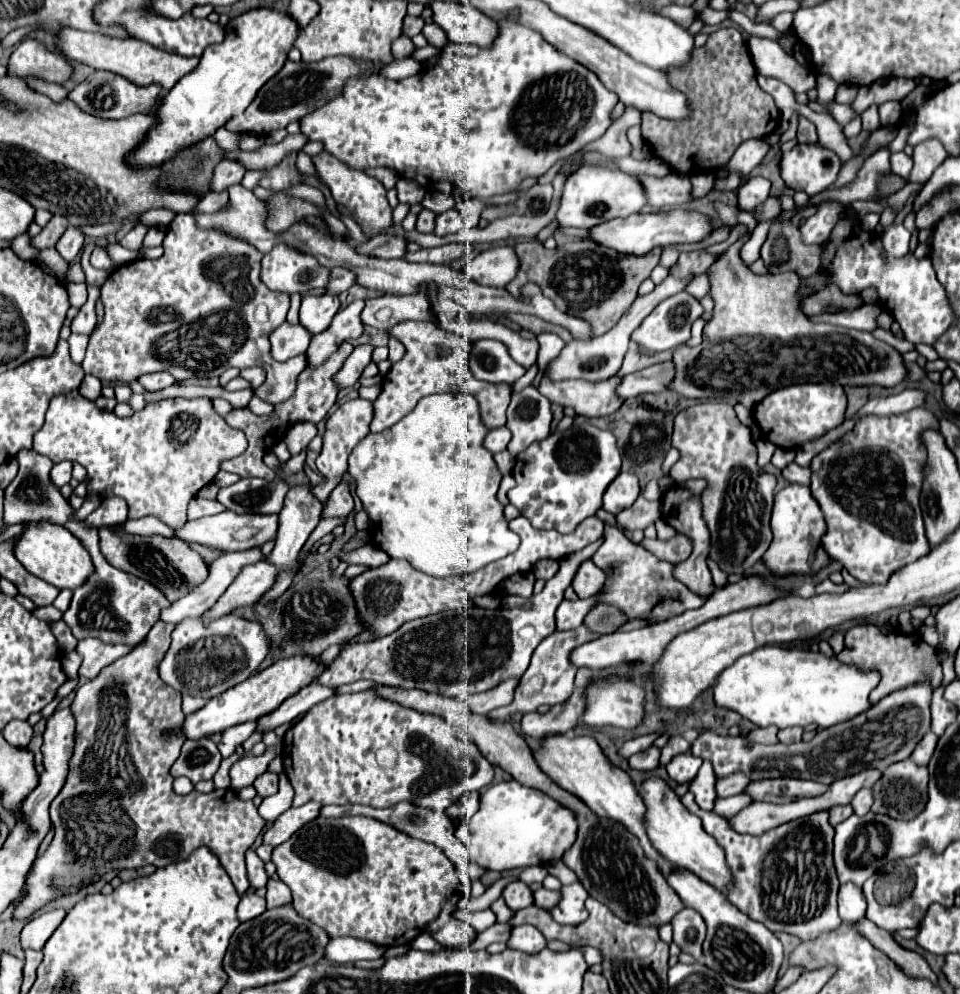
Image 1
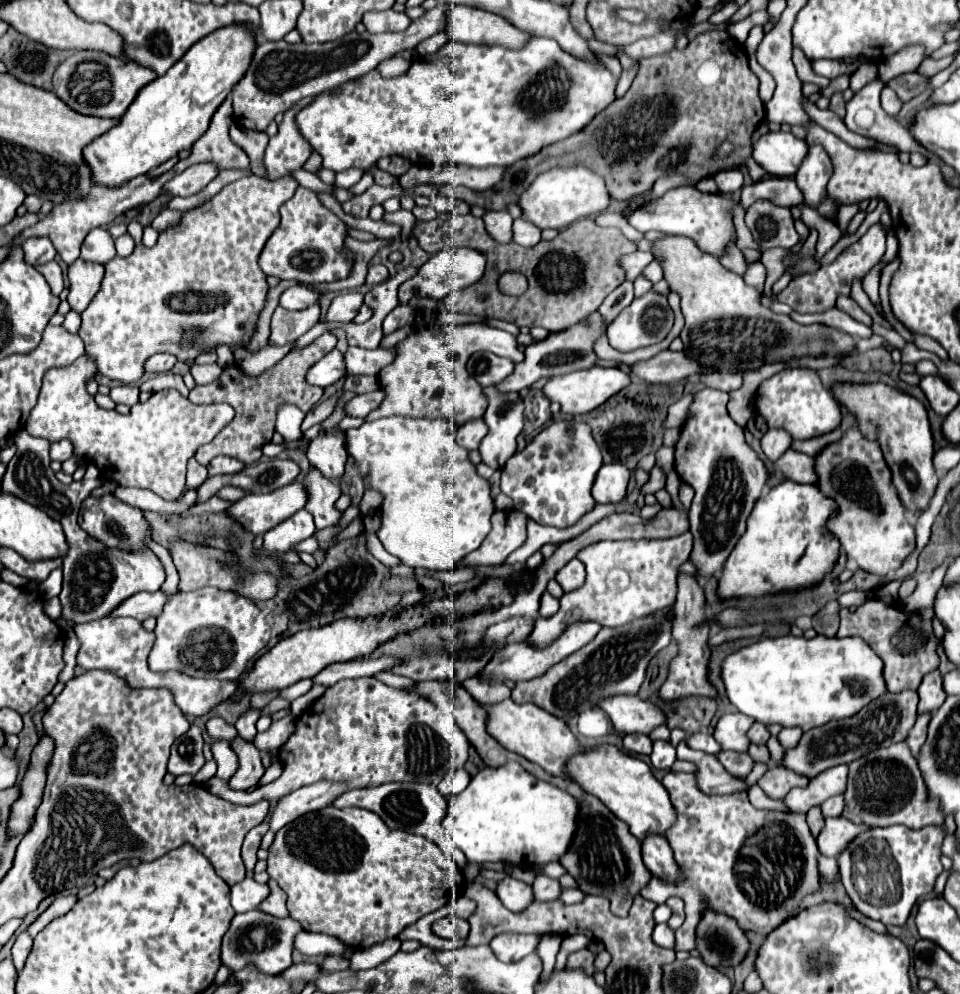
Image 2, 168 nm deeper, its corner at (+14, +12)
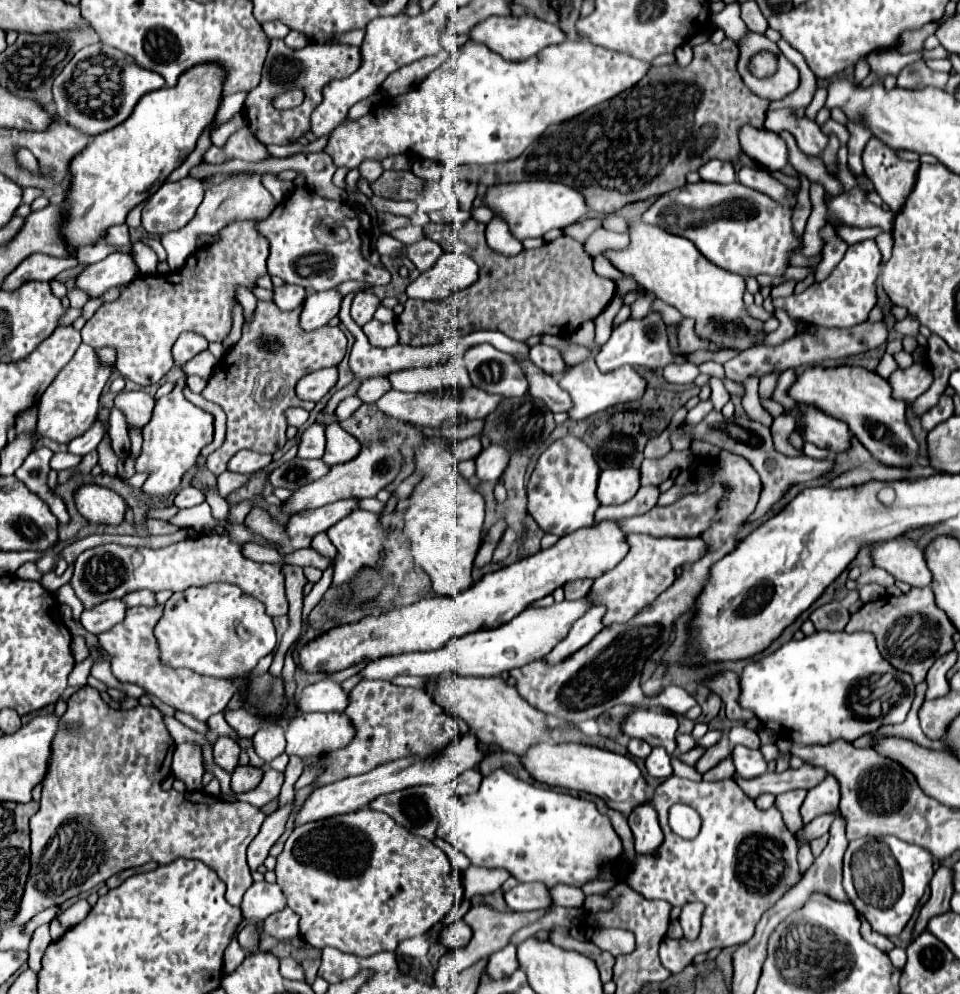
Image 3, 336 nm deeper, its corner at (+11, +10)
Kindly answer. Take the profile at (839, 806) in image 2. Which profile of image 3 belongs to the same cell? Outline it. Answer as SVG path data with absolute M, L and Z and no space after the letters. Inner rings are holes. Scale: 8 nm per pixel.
M825 814L825 816L819 816L819 818L811 820L811 822L803 828L799 842L807 842L807 844L809 844L811 840L815 840L815 838L827 834L833 820L835 820L835 814Z

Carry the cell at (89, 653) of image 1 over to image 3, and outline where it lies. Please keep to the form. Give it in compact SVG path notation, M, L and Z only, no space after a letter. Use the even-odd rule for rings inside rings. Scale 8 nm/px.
M137 606L127 610L127 618L119 622L109 632L99 634L99 644L111 654L111 668L119 682L131 682L143 686L149 694L157 696L161 702L169 704L175 710L193 714L197 720L205 722L209 716L223 712L229 704L229 700L235 694L235 686L227 680L211 678L211 676L199 676L193 670L179 668L163 668L163 662L159 662L159 644L153 634L155 624L163 616L163 606Z

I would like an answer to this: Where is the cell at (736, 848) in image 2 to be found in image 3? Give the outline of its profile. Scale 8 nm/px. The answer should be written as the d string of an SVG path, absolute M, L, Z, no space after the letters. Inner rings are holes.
M671 776L661 786L657 786L651 802L659 814L661 830L665 836L663 846L659 846L655 854L639 854L639 858L635 858L635 866L627 870L625 882L649 900L667 900L673 906L683 906L687 902L705 904L703 926L697 940L687 942L685 938L681 940L665 938L663 946L659 946L659 960L663 962L663 966L667 966L667 970L671 970L673 974L679 974L697 954L709 952L713 948L737 946L753 936L755 926L761 920L763 912L769 910L789 888L793 888L799 882L797 840L783 824L783 818L775 804L769 810L759 810L753 804L753 800L747 798L731 778L721 782L705 782L705 780L691 782L687 778ZM677 802L687 804L701 814L703 826L695 840L683 840L681 836L673 834L667 824L667 812Z

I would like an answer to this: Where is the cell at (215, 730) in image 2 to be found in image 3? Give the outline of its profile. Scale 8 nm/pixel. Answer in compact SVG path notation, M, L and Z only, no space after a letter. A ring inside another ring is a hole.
M219 738L217 744L213 746L215 764L229 774L233 774L233 770L237 768L239 754L241 754L241 748L231 738Z

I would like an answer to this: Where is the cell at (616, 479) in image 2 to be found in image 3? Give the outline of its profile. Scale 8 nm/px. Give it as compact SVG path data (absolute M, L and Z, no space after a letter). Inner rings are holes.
M611 468L599 474L597 498L603 506L623 504L635 496L639 490L639 470L637 468Z

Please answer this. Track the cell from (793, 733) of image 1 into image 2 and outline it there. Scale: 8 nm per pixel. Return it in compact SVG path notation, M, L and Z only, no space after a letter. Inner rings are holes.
M754 722L752 728L748 730L748 736L754 744L766 744L768 738L770 738L770 732L768 732L768 726L762 724L762 722Z

